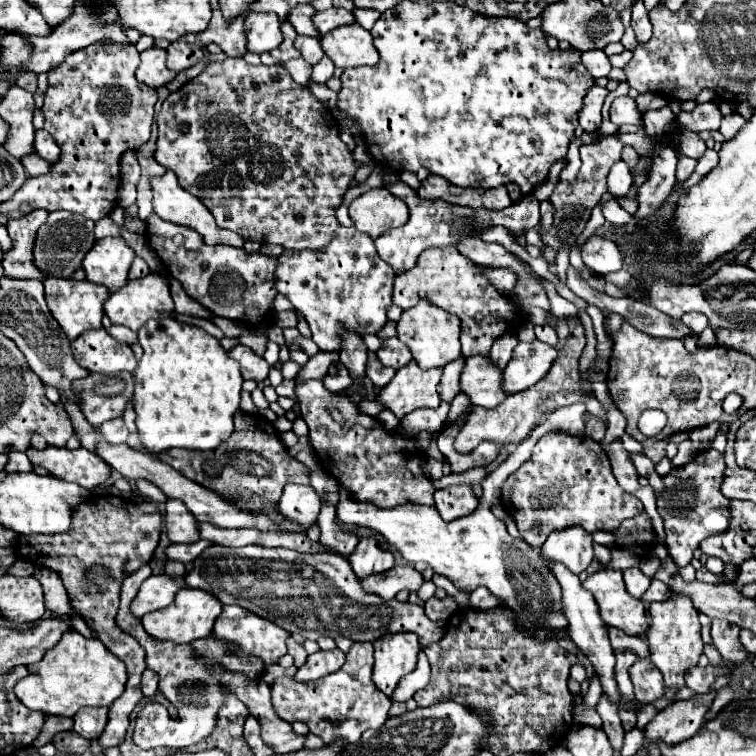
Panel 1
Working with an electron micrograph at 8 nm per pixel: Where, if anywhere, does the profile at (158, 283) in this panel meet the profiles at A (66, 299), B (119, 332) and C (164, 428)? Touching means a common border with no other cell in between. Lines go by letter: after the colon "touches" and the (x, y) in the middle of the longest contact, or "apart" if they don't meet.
A: touches (105, 302)
B: touches (125, 326)
C: touches (153, 318)

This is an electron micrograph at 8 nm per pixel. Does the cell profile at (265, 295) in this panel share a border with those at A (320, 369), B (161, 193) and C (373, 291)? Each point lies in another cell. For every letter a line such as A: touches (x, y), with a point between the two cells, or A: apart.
A: apart
B: touches (197, 231)
C: touches (274, 276)

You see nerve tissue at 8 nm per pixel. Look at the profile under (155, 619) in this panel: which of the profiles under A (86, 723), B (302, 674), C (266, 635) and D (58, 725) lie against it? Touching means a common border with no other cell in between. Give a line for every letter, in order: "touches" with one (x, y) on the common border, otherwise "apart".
A: apart
B: apart
C: touches (217, 618)
D: apart

